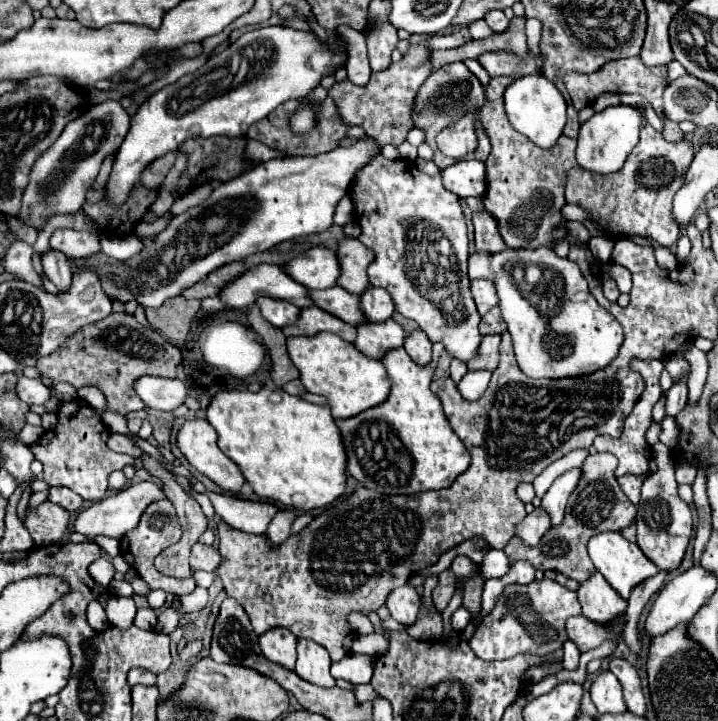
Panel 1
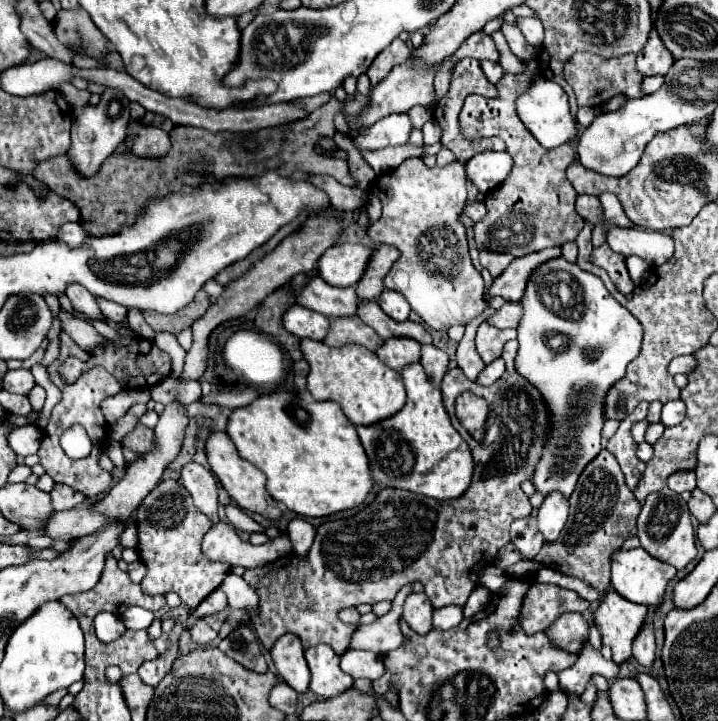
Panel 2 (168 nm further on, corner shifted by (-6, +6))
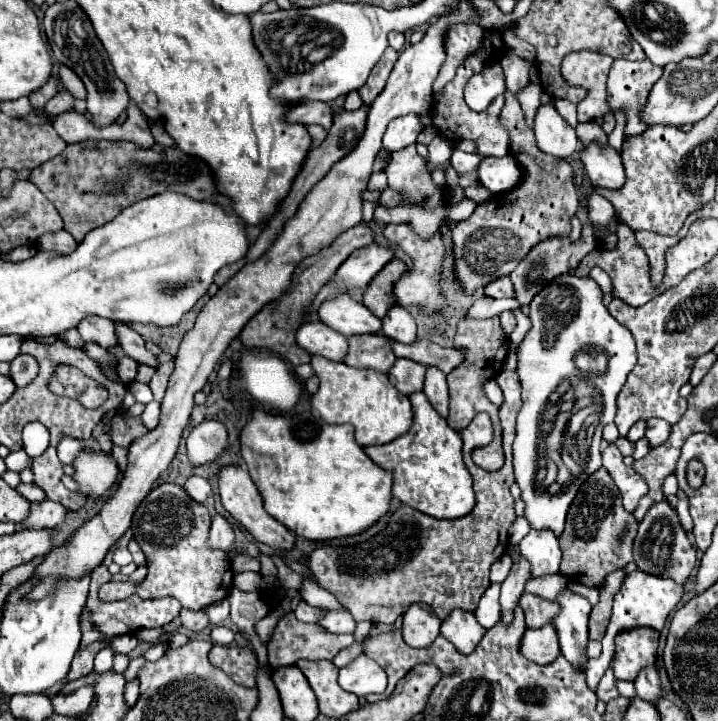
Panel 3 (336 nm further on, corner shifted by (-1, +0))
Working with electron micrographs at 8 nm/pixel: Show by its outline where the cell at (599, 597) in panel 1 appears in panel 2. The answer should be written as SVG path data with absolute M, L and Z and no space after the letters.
M611 589L603 595L603 603L599 605L599 609L595 613L595 623L601 631L603 645L611 647L615 663L623 663L623 661L633 657L631 655L631 643L639 635L639 631L643 629L645 619L647 619L647 607L645 605L631 605L629 601L623 601L623 597L615 597L615 593L611 593Z

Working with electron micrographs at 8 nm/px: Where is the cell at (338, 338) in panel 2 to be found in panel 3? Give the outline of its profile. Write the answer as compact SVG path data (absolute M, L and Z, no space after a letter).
M382 335L348 337L348 353L344 363L348 363L350 367L370 367L386 373L394 361L396 357Z

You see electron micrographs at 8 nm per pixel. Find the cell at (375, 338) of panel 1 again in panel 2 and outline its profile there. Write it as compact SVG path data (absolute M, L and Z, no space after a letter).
M393 337L391 341L385 341L383 349L379 349L377 357L391 369L401 371L411 363L421 361L421 345L417 341L405 339L405 337Z

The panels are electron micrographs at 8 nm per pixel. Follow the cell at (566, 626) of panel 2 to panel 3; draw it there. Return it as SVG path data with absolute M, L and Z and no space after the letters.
M552 623L540 629L528 629L522 639L522 655L538 665L548 665L560 655L558 635Z

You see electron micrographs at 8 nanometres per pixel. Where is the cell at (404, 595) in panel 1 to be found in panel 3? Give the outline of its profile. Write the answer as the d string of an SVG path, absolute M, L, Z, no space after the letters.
M414 603L404 613L404 641L410 647L428 647L440 635L440 619L422 603Z

